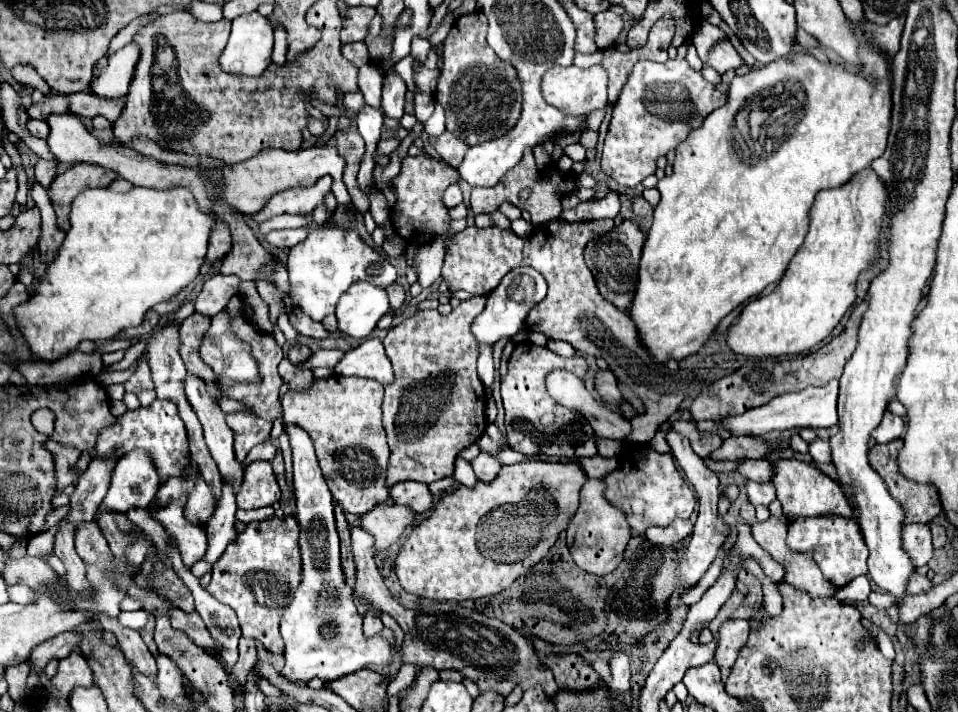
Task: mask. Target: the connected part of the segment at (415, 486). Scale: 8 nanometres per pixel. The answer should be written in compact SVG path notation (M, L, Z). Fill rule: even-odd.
M398 482L390 488L390 496L396 504L406 504L418 514L428 512L434 504L434 496L428 484L422 482Z

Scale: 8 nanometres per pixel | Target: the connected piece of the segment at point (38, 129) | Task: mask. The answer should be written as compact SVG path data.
M28 120L28 130L36 138L46 138L48 136L48 124L44 120Z

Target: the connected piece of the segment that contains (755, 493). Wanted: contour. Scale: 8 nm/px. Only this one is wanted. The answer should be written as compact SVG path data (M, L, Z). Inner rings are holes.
M746 480L746 494L748 494L748 500L758 506L768 506L774 498L776 498L776 490L770 482L752 482L752 480Z

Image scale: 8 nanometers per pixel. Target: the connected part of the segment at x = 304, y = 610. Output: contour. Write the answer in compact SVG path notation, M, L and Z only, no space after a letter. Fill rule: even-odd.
M284 426L284 430L290 436L292 446L292 472L294 472L294 490L296 490L296 518L300 526L300 554L302 554L302 580L298 590L294 592L294 598L290 606L286 608L282 622L280 622L280 634L284 641L284 668L282 676L292 682L308 682L312 678L320 678L322 682L332 682L342 678L344 674L352 674L354 670L370 668L370 670L388 670L392 666L392 646L382 634L374 634L372 638L364 636L362 630L362 618L358 614L358 608L354 604L354 590L346 584L342 564L340 564L340 540L336 532L334 522L334 506L332 506L332 494L322 478L314 446L310 436L298 428L298 426Z

